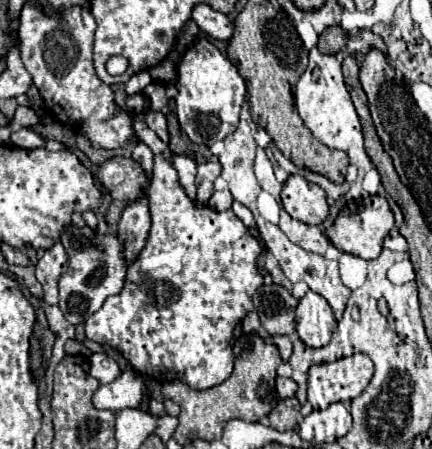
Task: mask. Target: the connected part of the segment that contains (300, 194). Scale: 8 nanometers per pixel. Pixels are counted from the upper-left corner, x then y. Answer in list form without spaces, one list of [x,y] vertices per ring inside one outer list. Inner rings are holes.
[[[290,175],[282,189],[282,203],[290,217],[306,223],[320,225],[328,217],[326,193],[300,175]]]

